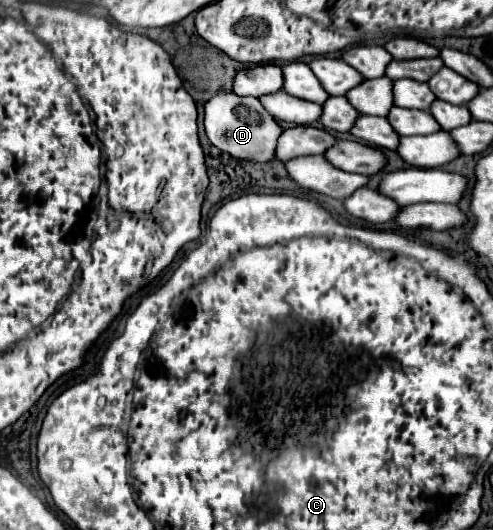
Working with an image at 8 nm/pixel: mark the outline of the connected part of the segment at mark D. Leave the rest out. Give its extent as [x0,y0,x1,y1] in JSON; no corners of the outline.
[206,94,284,162]

